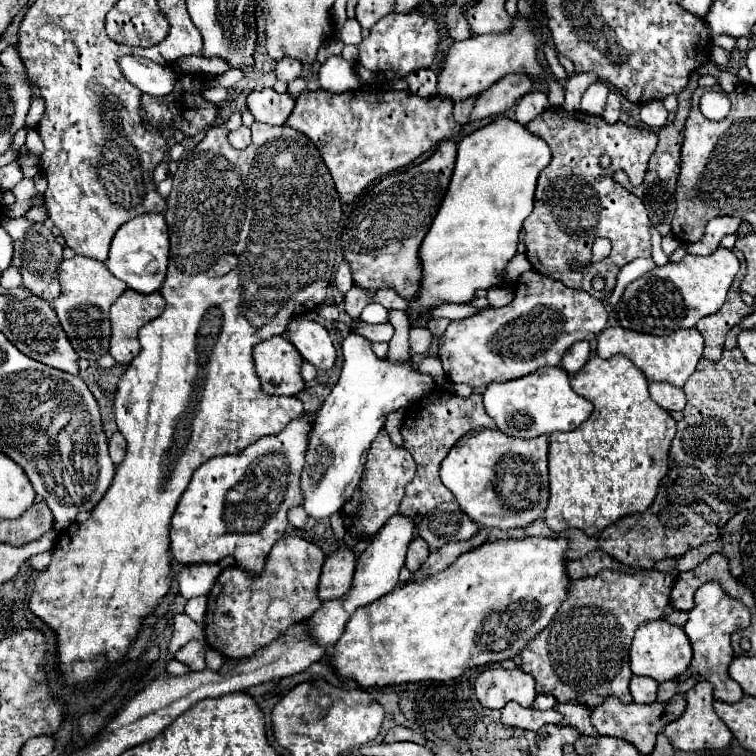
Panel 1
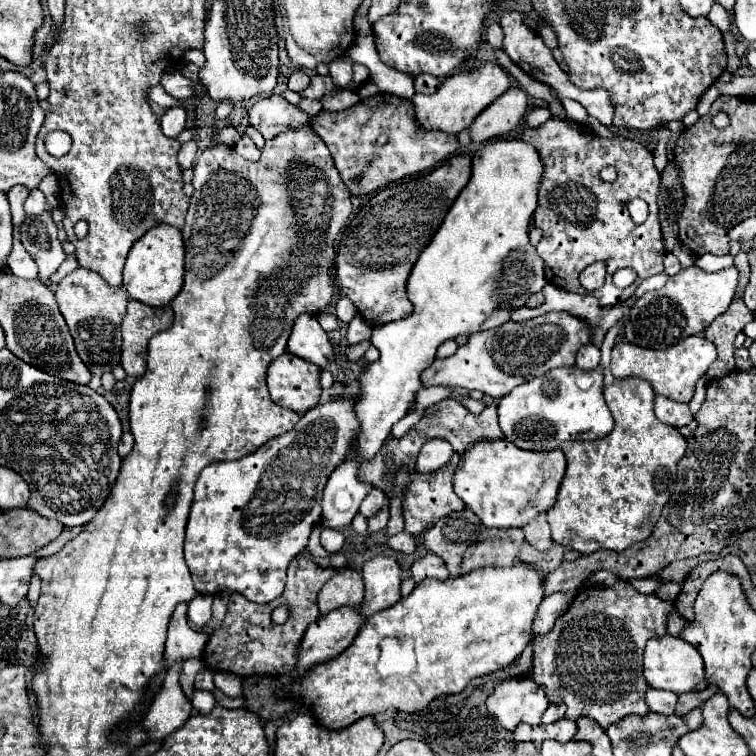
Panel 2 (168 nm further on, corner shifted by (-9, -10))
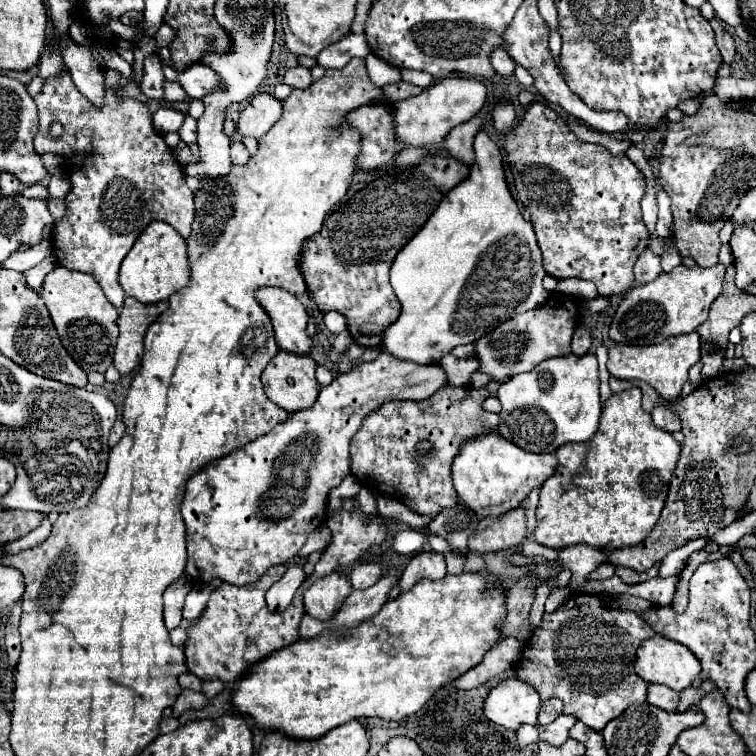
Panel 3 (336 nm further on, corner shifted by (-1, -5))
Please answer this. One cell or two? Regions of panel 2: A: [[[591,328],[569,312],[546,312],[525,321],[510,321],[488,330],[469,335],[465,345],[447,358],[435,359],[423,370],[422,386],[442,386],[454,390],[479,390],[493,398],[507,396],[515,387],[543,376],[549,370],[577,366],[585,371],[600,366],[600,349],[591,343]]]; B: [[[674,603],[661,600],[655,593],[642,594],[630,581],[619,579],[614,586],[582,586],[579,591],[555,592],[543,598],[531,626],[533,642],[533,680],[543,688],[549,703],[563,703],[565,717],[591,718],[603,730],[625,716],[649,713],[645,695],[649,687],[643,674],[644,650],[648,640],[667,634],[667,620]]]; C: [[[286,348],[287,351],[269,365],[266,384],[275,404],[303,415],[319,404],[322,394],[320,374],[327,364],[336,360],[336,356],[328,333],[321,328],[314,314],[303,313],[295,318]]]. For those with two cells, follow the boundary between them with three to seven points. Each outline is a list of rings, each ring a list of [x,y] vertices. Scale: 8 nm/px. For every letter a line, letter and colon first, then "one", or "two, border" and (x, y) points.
A: two, border (590, 343), (583, 345), (575, 353), (576, 365)
B: two, border (578, 591), (566, 610), (556, 619), (552, 628), (544, 634), (533, 636)
C: two, border (287, 351), (315, 363), (322, 369)

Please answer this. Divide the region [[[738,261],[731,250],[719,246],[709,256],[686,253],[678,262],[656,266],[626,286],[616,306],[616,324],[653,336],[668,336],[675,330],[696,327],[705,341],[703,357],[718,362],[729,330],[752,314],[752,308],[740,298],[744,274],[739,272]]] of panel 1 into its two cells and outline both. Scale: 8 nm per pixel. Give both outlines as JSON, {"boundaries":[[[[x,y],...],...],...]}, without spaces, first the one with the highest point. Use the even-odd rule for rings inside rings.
{"boundaries":[[[[719,246],[709,256],[686,253],[678,262],[656,266],[626,286],[616,306],[616,324],[653,336],[668,336],[675,330],[696,327],[698,320],[722,308],[740,270],[738,261],[731,250]]],[[[738,272],[733,284],[728,291],[726,301],[722,308],[714,314],[709,314],[701,320],[698,320],[696,329],[705,341],[703,357],[718,362],[724,351],[724,342],[726,335],[735,324],[739,324],[743,318],[752,314],[752,308],[746,306],[740,298],[740,282],[743,282],[744,274]]]]}

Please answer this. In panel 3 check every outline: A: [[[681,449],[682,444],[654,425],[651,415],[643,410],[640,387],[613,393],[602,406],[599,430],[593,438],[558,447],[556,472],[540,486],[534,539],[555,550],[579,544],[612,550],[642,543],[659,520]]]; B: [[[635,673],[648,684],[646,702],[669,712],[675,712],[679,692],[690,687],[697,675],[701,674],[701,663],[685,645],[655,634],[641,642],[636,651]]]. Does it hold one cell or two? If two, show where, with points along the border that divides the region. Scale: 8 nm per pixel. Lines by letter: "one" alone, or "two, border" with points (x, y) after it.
A: one
B: two, border (648, 684), (653, 682), (666, 684), (678, 692)

